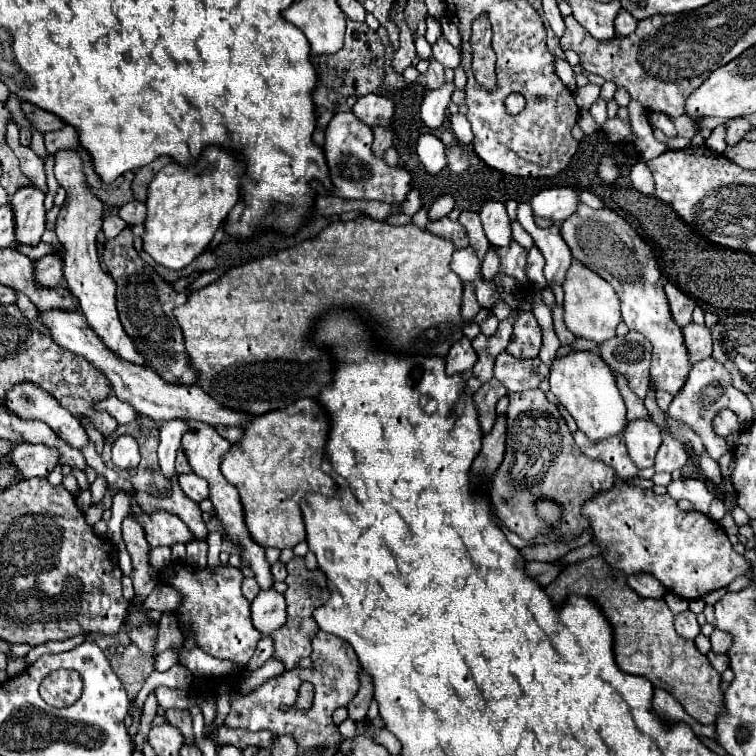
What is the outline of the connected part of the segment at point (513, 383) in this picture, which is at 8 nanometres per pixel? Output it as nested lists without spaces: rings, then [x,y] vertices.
[[[499,353],[495,359],[495,377],[503,381],[507,391],[527,391],[539,387],[547,377],[549,367],[535,359],[517,359],[509,353]]]

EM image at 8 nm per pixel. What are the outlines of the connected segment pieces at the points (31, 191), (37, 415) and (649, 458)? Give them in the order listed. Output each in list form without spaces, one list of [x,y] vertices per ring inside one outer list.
[[[37,187],[19,189],[11,197],[11,209],[15,219],[15,243],[35,247],[45,231],[45,207],[43,191]]]
[[[17,383],[11,393],[5,395],[5,407],[19,419],[37,419],[47,423],[75,449],[81,449],[89,439],[79,421],[65,407],[61,407],[51,393],[35,383]]]
[[[651,419],[631,421],[625,429],[625,443],[629,449],[629,457],[635,461],[639,469],[653,467],[655,453],[661,445],[661,431]]]

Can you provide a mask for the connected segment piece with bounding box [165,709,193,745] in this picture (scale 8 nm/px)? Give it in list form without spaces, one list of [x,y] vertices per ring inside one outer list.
[[[167,709],[165,711],[165,719],[167,719],[167,723],[175,725],[177,729],[181,729],[185,741],[189,745],[193,745],[193,727],[191,727],[191,715],[189,715],[189,711],[183,711],[183,709]]]

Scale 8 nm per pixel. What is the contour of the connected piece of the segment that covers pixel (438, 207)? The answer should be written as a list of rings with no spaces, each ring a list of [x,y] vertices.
[[[449,195],[439,197],[439,199],[431,205],[431,209],[429,209],[429,219],[437,221],[437,219],[441,219],[441,217],[449,215],[449,213],[453,211],[453,207],[455,207],[455,199],[451,199]]]

